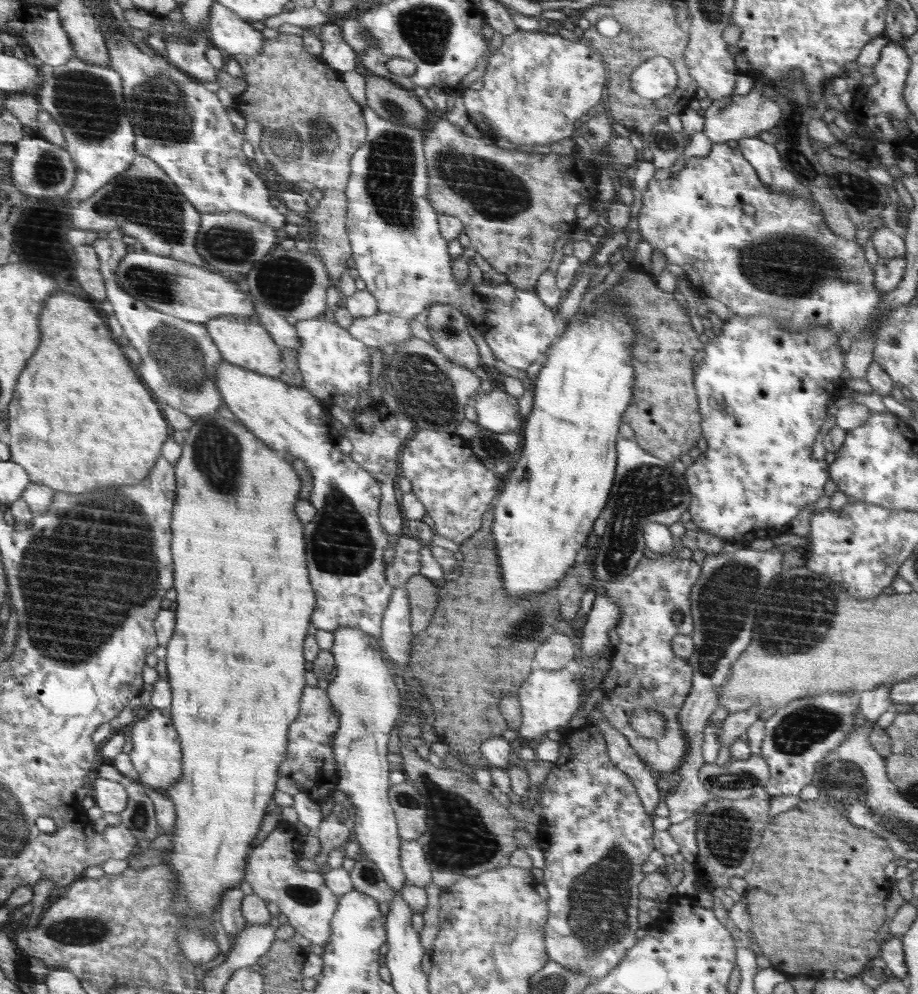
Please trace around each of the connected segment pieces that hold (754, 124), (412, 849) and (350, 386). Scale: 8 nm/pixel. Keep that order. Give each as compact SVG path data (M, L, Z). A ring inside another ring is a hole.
M756 81L754 88L746 95L729 96L726 99L712 101L705 111L704 128L702 132L711 138L713 144L725 143L728 140L758 137L761 132L774 131L774 128L783 117L781 107L777 101L764 97L761 87L764 83Z
M417 840L402 842L400 857L408 882L416 888L425 889L432 882L432 874L422 845Z
M321 315L297 322L295 327L301 344L296 351L304 388L310 389L318 399L329 403L344 392L360 396L360 390L369 390L372 350L363 341L338 324L322 320Z

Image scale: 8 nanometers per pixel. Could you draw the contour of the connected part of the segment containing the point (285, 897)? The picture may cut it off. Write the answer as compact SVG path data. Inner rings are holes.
M282 820L276 829L271 831L266 839L258 843L250 852L245 880L258 898L262 898L266 903L278 905L282 914L288 917L288 924L295 928L295 932L313 944L324 946L331 942L331 924L341 900L328 888L328 882L325 880L323 872L310 872L310 868L302 868L303 842L305 840L306 836L300 834L294 823Z

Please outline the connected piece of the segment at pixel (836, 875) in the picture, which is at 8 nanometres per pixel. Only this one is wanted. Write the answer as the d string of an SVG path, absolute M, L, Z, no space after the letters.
M819 799L800 801L790 810L774 816L761 844L756 850L758 864L754 864L754 872L750 872L754 876L743 878L748 882L744 896L748 898L750 916L758 924L752 932L758 936L760 952L764 952L763 956L768 957L774 969L793 978L814 976L814 972L826 970L841 970L848 977L859 976L862 968L880 954L876 936L886 922L884 902L892 886L892 880L884 874L884 866L892 860L893 849L881 836L858 828L843 813Z

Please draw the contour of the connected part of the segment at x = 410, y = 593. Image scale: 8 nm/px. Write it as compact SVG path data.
M420 573L409 578L405 583L405 589L409 600L411 633L419 635L429 627L432 614L436 608L436 592L438 588L430 582L429 577Z

